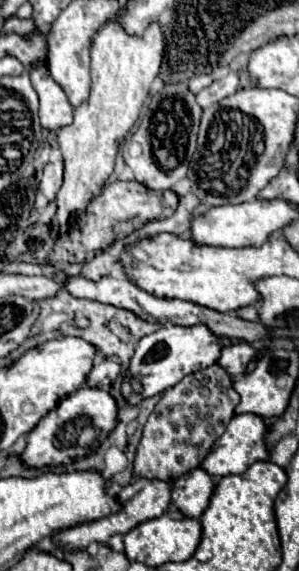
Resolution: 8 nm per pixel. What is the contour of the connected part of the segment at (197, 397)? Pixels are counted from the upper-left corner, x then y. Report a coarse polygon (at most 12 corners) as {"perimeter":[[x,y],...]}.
{"perimeter":[[215,363],[167,389],[143,429],[137,479],[197,469],[239,397]]}

